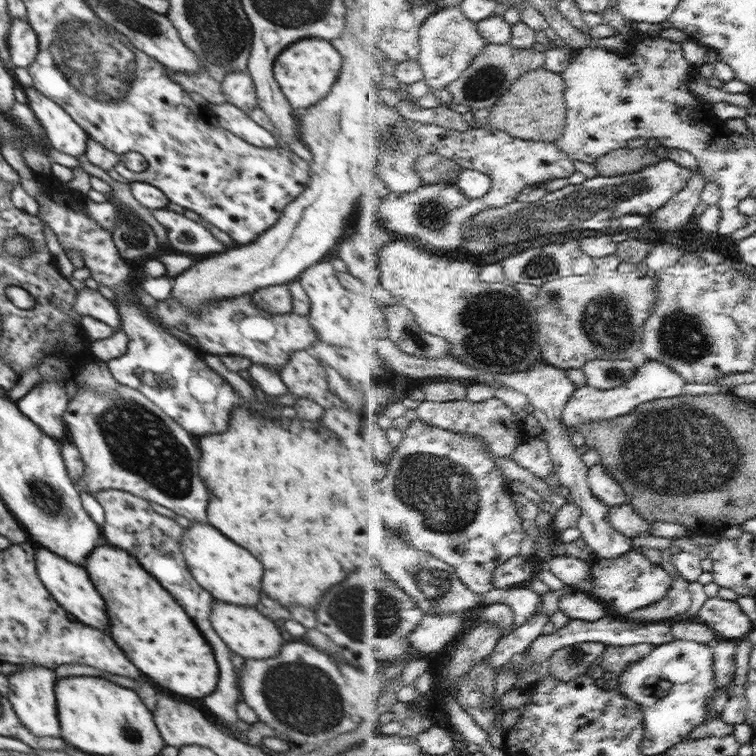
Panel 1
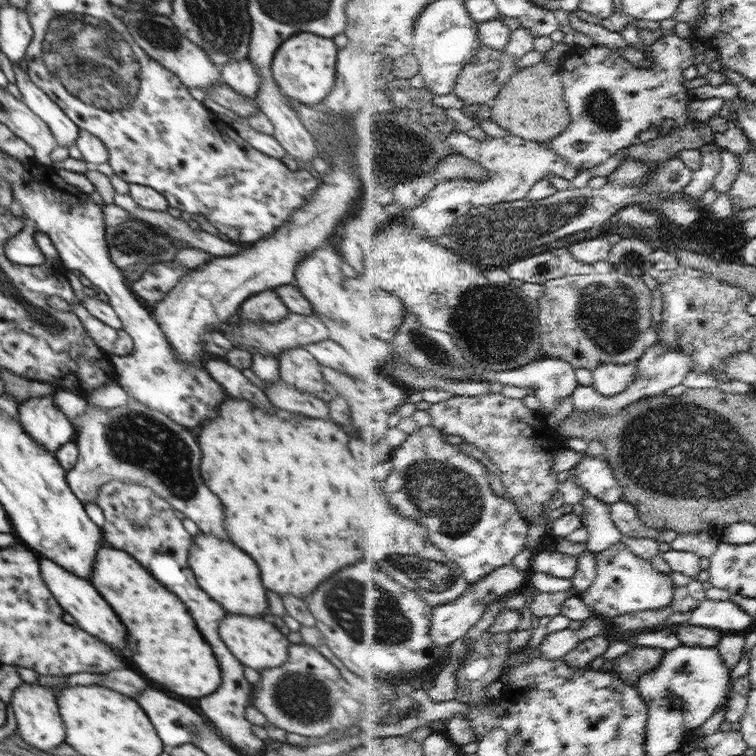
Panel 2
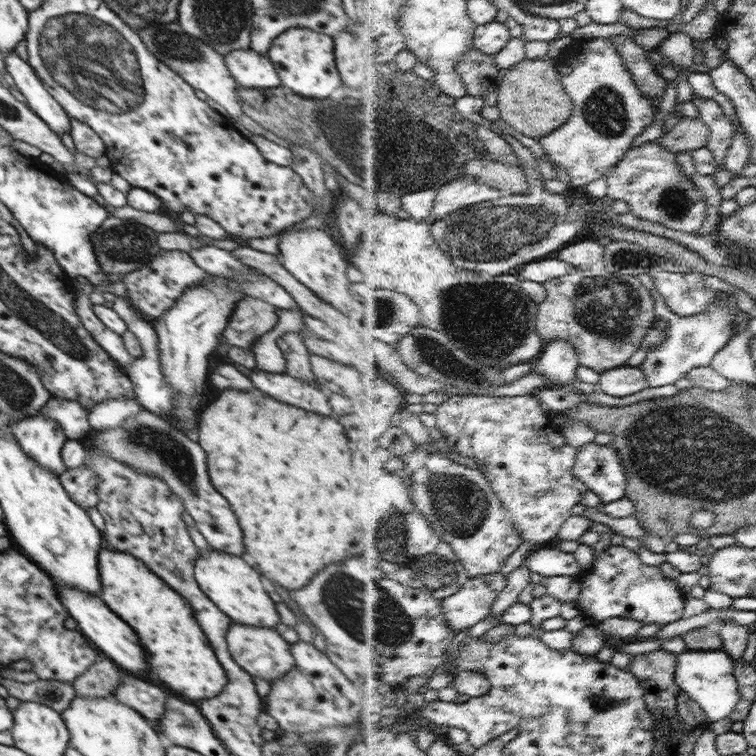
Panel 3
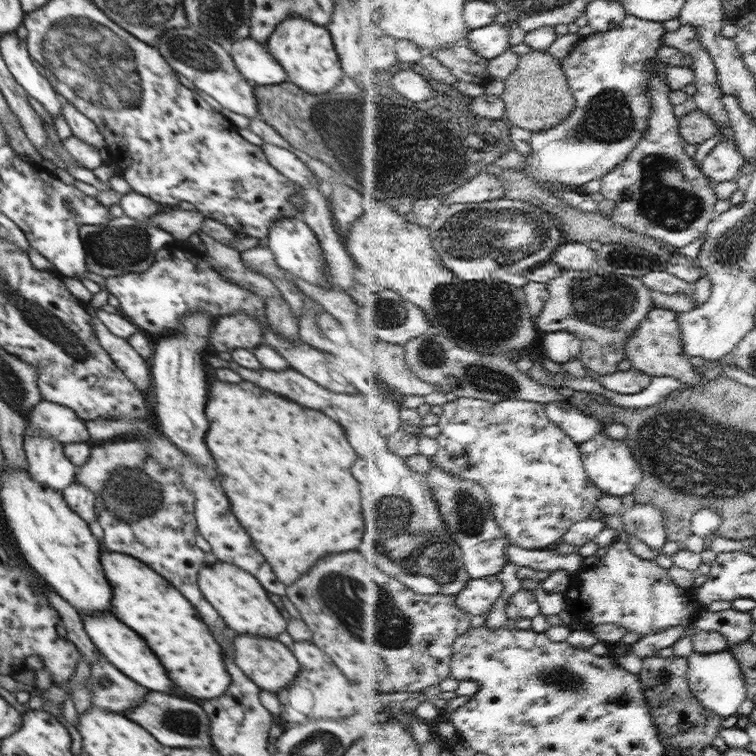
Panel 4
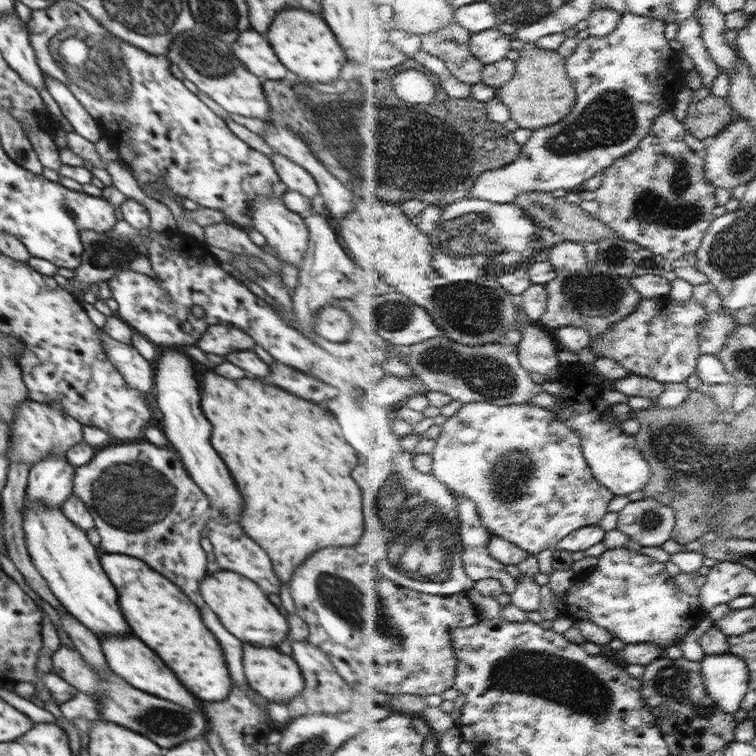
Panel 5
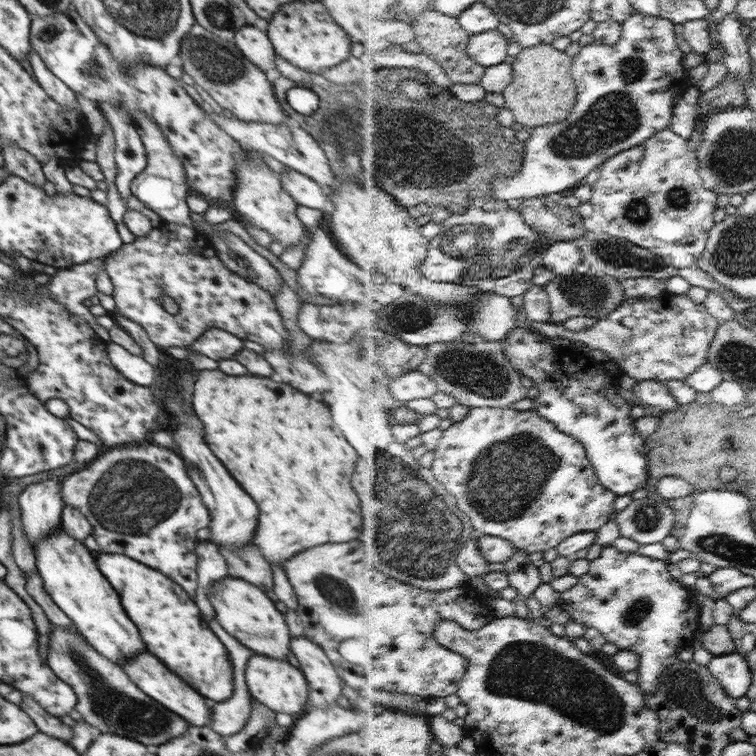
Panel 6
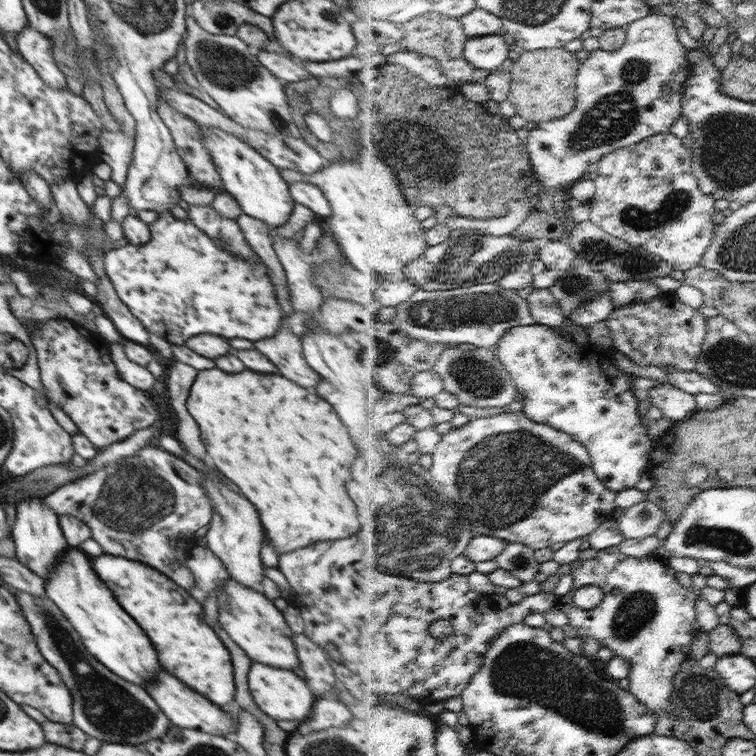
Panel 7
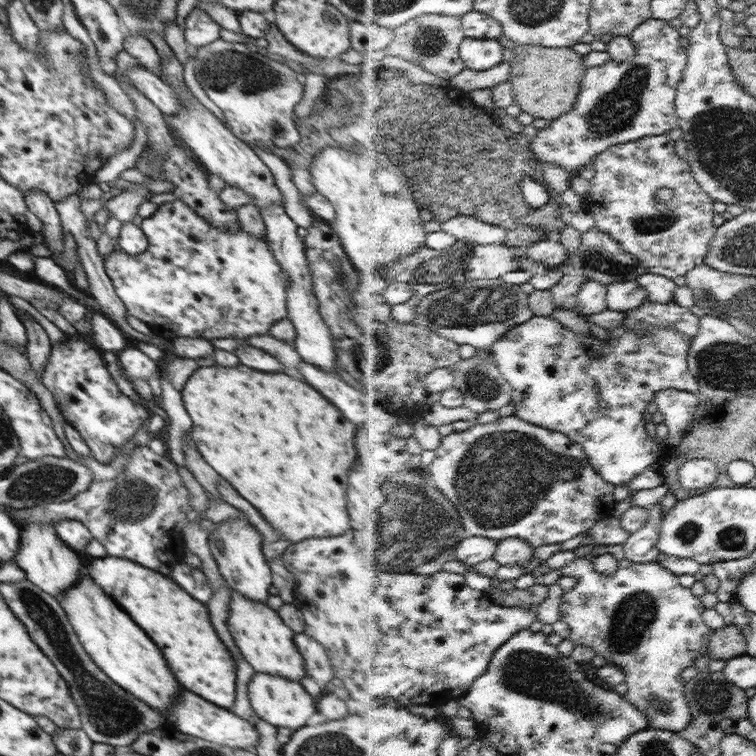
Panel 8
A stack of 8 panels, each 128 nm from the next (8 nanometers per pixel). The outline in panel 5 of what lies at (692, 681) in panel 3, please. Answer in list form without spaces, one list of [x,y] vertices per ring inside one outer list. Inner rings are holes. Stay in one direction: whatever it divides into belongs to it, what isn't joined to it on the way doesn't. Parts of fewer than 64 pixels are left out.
[[[735,653],[707,655],[703,662],[708,692],[726,711],[736,714],[751,690],[748,661]]]

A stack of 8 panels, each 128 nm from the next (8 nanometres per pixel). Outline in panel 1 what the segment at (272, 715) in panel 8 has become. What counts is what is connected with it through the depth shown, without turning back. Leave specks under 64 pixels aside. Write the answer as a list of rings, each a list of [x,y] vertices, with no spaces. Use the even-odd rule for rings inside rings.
[[[216,599],[210,620],[212,620],[212,626],[216,628],[218,636],[224,640],[224,644],[228,644],[228,648],[242,658],[250,658],[250,660],[274,658],[280,654],[282,644],[285,642],[282,638],[281,626],[268,620],[268,618],[264,618],[254,608],[224,604],[224,602]]]

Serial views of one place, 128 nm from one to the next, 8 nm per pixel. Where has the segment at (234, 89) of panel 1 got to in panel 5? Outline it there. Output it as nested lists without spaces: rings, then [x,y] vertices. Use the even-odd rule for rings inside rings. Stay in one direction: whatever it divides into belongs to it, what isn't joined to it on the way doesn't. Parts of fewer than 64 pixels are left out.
[[[254,29],[245,30],[231,46],[246,69],[260,77],[260,81],[280,80],[290,76],[289,70],[280,62],[263,33]]]

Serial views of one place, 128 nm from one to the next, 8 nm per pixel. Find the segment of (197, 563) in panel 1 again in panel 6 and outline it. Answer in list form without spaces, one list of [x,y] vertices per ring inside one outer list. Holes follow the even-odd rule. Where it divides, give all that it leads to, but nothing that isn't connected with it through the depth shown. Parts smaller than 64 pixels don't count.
[[[230,574],[208,587],[210,602],[216,610],[216,620],[222,628],[228,630],[230,636],[234,636],[240,644],[253,650],[253,654],[270,656],[276,660],[287,660],[290,654],[292,632],[285,621],[285,615],[276,609],[266,592],[247,580],[242,580]]]

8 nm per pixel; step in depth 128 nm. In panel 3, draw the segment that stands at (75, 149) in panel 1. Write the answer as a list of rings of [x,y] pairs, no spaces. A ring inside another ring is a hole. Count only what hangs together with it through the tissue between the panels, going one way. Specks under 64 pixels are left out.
[[[14,51],[4,55],[5,69],[14,79],[18,90],[26,97],[30,109],[35,111],[58,136],[70,132],[70,117],[62,105],[48,93],[47,88],[44,88],[40,77],[28,61],[20,58]]]

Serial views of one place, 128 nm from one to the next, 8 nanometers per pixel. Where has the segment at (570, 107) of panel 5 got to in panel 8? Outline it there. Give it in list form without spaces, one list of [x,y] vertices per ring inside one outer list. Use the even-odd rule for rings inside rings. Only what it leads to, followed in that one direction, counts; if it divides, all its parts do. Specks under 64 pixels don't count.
[[[518,44],[514,49],[515,59],[511,61],[516,100],[524,112],[535,118],[551,121],[575,110],[583,92],[583,82],[588,72],[585,56],[574,47],[545,47],[544,45]]]

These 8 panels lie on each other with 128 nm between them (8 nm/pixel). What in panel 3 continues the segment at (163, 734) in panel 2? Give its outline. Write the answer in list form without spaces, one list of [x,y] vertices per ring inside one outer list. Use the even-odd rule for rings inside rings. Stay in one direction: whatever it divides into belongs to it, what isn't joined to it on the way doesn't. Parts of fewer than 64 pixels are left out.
[[[120,673],[120,687],[114,689],[114,696],[118,702],[128,705],[128,708],[139,712],[149,722],[156,718],[164,717],[164,704],[166,704],[166,694],[138,678],[132,678],[128,674]]]

